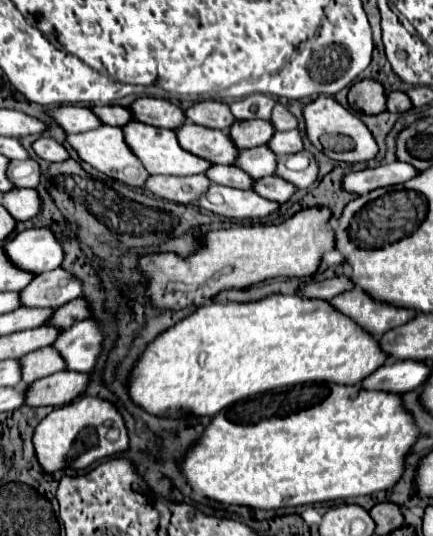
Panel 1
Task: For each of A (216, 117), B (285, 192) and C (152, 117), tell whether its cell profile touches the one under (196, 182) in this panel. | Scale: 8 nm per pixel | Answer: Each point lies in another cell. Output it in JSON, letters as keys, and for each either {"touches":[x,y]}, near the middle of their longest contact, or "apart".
{"A":"apart","B":"apart","C":"apart"}

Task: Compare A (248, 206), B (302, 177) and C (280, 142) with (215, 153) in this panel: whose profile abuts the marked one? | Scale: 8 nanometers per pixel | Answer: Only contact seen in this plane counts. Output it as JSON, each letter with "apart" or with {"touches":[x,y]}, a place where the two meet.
{"A":"apart","B":"apart","C":"apart"}

